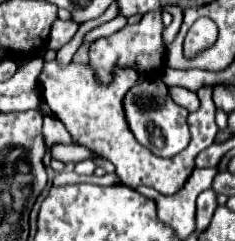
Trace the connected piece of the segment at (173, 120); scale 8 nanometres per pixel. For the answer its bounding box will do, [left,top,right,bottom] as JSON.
[123,79,191,159]

